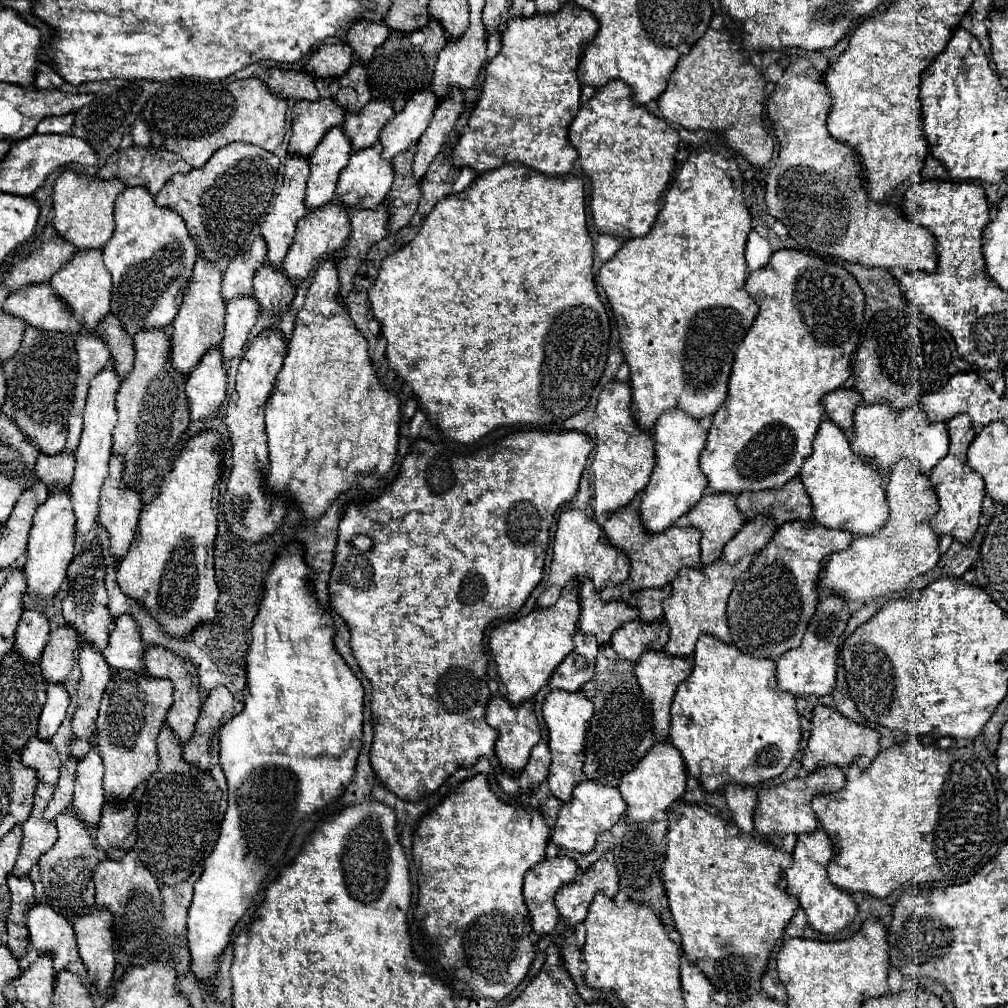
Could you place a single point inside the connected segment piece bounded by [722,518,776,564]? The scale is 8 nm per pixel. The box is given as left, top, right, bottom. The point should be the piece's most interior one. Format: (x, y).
(755, 535)

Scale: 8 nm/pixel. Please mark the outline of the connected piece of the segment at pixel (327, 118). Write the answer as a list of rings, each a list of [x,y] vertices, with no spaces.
[[[332,98],[326,100],[298,100],[292,108],[292,138],[288,152],[292,156],[310,156],[320,144],[324,134],[344,122],[344,108]]]

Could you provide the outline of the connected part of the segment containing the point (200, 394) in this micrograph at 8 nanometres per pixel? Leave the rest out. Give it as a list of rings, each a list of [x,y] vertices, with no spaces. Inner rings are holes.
[[[220,348],[208,350],[202,362],[188,374],[186,396],[192,422],[218,416],[226,398],[226,368]]]

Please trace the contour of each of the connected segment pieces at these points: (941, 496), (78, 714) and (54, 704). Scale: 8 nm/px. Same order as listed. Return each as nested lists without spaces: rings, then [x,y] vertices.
[[[966,414],[954,416],[948,422],[948,434],[950,434],[950,450],[948,450],[946,458],[930,474],[932,488],[940,502],[940,510],[930,520],[930,526],[938,534],[938,538],[952,536],[960,544],[970,544],[978,530],[978,518],[982,514],[982,500],[984,500],[984,482],[966,464],[966,450],[976,436],[970,416],[966,416]]]
[[[92,646],[80,648],[78,664],[80,664],[80,684],[78,684],[78,692],[76,692],[78,702],[76,702],[76,712],[74,712],[74,716],[72,716],[72,722],[70,722],[74,738],[72,738],[70,744],[68,744],[68,752],[70,752],[72,758],[82,760],[82,758],[88,754],[88,750],[92,748],[90,738],[96,736],[96,716],[98,716],[100,698],[102,698],[102,694],[104,694],[104,690],[106,690],[106,684],[108,684],[110,678],[112,678],[112,672],[110,672],[110,668],[108,668],[104,656],[102,656],[100,652],[96,652]]]
[[[50,684],[46,688],[46,696],[48,696],[48,700],[46,700],[40,720],[38,720],[38,738],[42,738],[42,740],[50,740],[54,736],[54,732],[58,730],[58,726],[62,724],[62,720],[66,716],[66,708],[70,702],[64,684]]]

